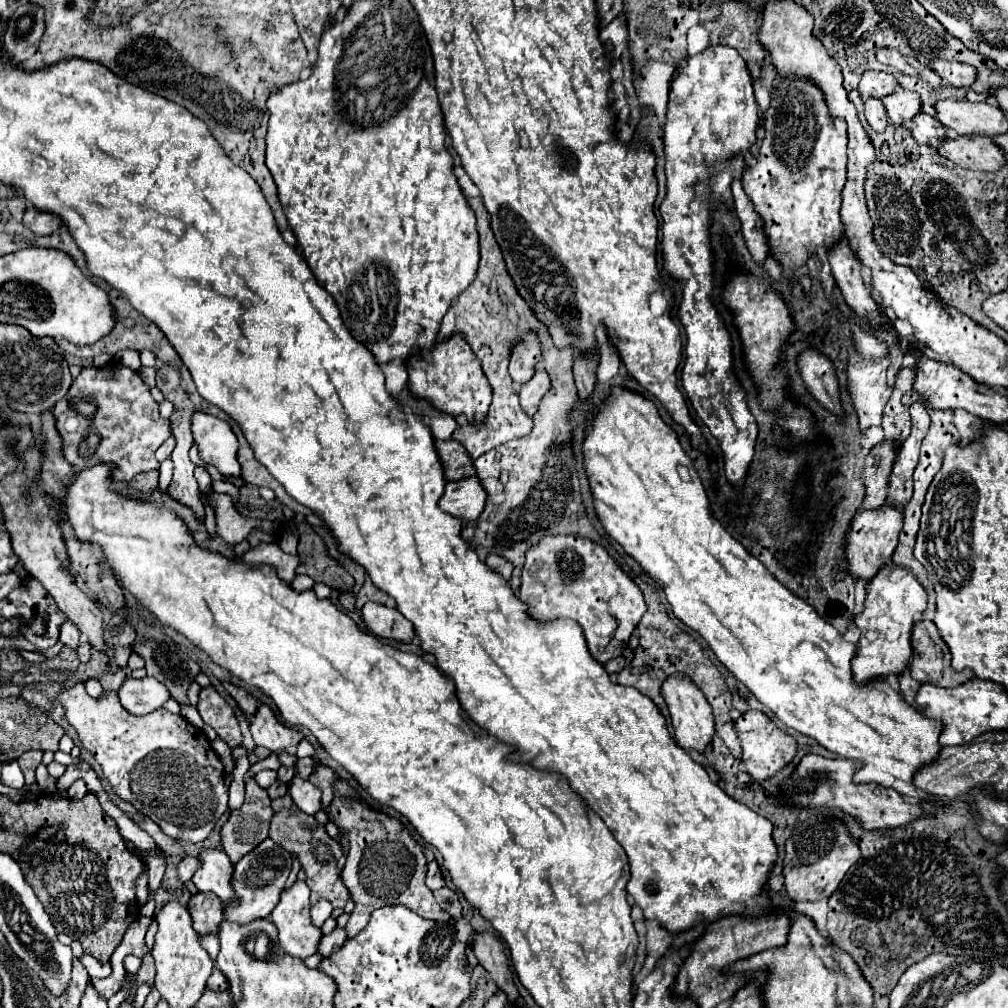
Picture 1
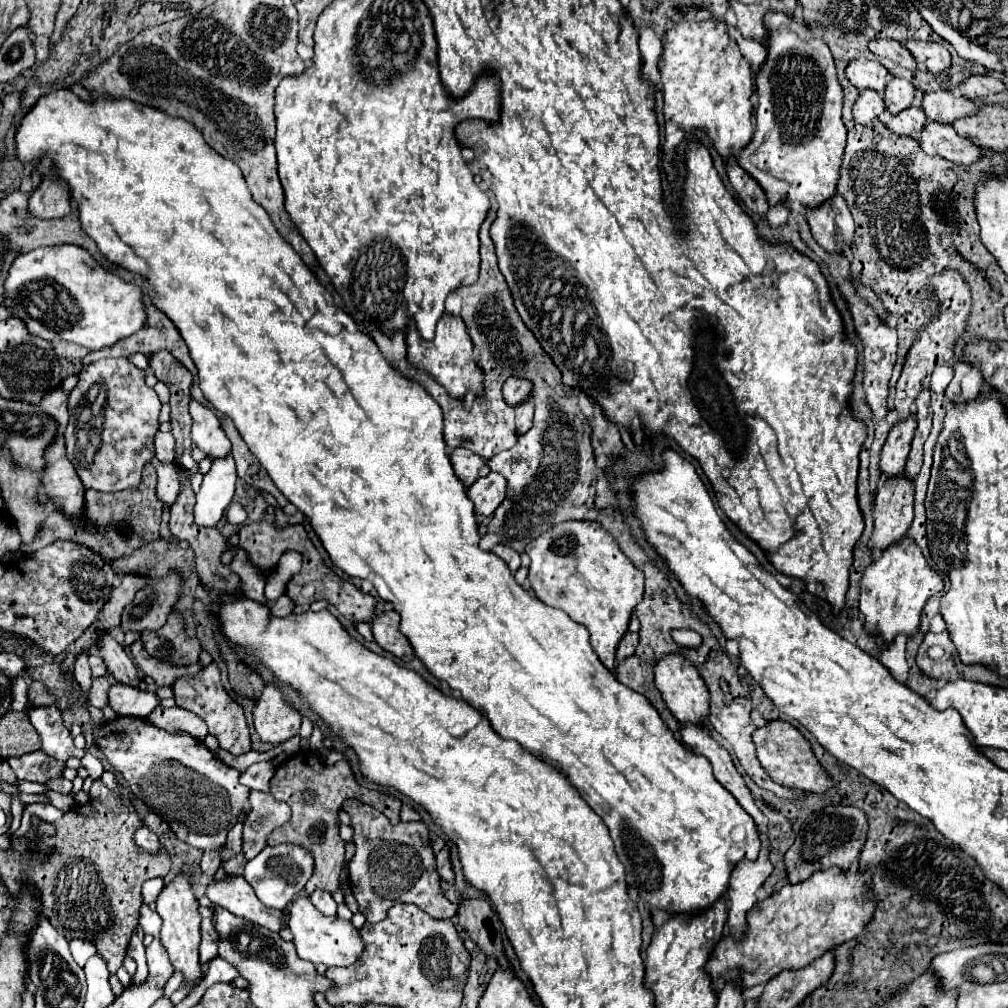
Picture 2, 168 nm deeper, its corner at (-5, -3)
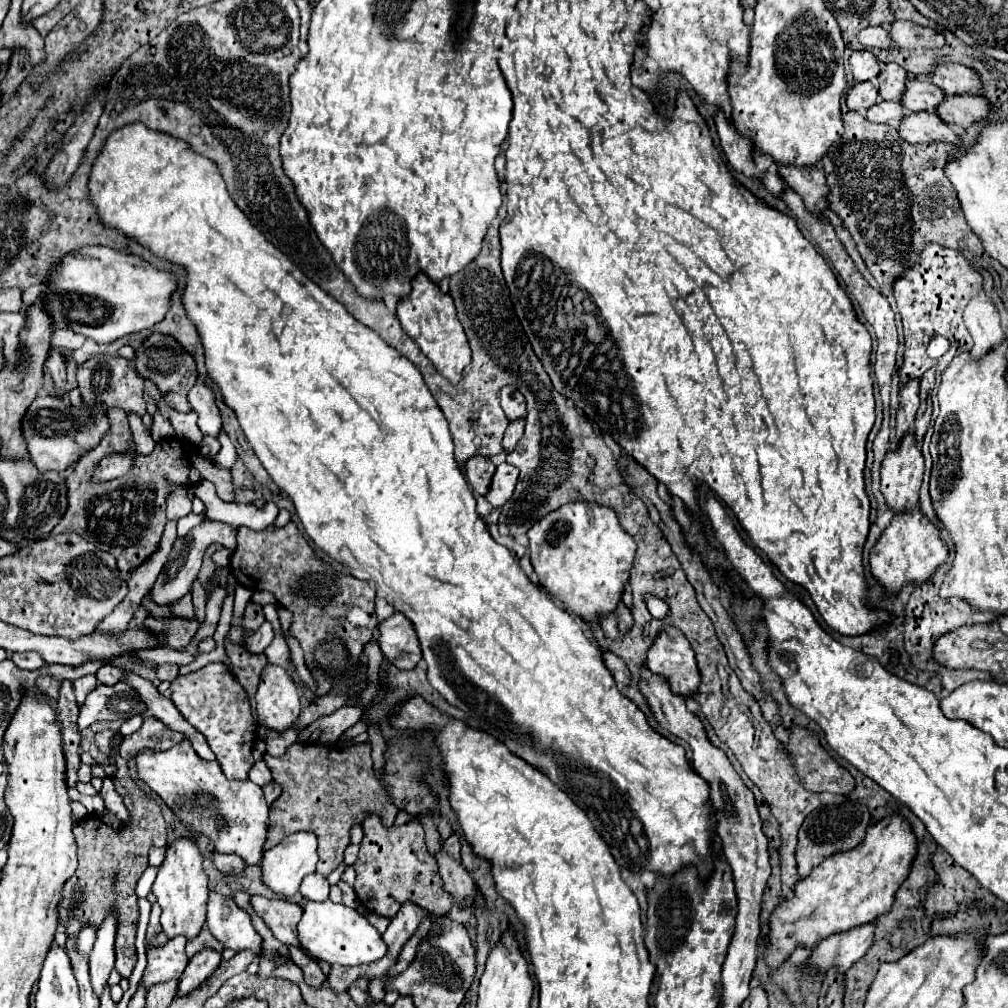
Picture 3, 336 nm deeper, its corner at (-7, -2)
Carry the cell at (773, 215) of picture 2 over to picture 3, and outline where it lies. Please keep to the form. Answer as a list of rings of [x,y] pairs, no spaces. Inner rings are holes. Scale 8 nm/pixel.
[[[771,166],[771,168],[761,176],[761,182],[763,182],[763,186],[765,186],[771,194],[775,194],[775,196],[781,196],[781,194],[783,194],[785,182],[783,182],[783,178],[777,174],[775,166]]]

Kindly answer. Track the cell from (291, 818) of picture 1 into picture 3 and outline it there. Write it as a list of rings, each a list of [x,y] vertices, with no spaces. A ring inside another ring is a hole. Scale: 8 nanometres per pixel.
[[[361,742],[355,744],[351,748],[335,748],[335,746],[311,746],[311,744],[291,744],[283,756],[271,756],[265,754],[263,762],[269,766],[273,780],[277,784],[281,784],[283,792],[281,796],[269,806],[269,834],[267,834],[267,842],[265,842],[265,850],[273,848],[283,836],[289,836],[291,832],[297,830],[311,830],[317,834],[317,854],[319,854],[319,862],[317,862],[317,872],[323,876],[329,876],[331,870],[335,870],[341,862],[343,862],[343,852],[345,848],[351,844],[349,840],[349,830],[355,824],[361,824],[361,820],[365,820],[371,814],[377,814],[383,824],[387,824],[389,828],[393,826],[393,820],[397,816],[397,808],[387,800],[385,790],[381,788],[381,784],[377,782],[375,774],[373,774],[373,760],[371,760],[371,744],[369,742]]]

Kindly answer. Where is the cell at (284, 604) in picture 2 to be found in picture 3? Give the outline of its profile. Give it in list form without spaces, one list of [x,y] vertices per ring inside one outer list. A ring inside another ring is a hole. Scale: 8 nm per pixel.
[[[263,622],[261,628],[247,634],[245,650],[251,654],[263,654],[263,650],[271,644],[271,640],[273,640],[273,626],[271,622]]]

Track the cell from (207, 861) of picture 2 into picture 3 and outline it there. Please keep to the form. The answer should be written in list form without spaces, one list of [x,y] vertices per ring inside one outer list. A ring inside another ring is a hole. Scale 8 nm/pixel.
[[[215,852],[213,854],[213,862],[215,862],[217,870],[221,870],[225,874],[239,874],[247,866],[243,862],[243,858],[239,858],[237,854],[219,854],[219,852]]]

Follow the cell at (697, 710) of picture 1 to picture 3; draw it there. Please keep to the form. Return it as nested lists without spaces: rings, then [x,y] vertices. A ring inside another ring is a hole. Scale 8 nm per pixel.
[[[663,626],[657,634],[657,640],[647,652],[647,668],[653,674],[663,674],[673,694],[679,696],[693,694],[701,682],[691,644],[685,634],[673,626]]]

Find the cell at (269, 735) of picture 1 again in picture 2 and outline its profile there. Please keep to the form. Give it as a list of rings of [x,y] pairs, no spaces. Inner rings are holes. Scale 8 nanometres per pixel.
[[[267,685],[265,691],[259,695],[253,719],[255,719],[255,731],[261,737],[261,741],[271,745],[279,745],[295,737],[301,725],[299,713],[295,713],[287,705],[283,695],[273,685]]]

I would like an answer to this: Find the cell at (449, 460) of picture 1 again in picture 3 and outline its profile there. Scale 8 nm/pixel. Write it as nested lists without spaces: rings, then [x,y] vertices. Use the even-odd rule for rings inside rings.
[[[475,456],[465,464],[465,478],[477,496],[487,494],[493,474],[495,474],[495,464],[489,458]]]

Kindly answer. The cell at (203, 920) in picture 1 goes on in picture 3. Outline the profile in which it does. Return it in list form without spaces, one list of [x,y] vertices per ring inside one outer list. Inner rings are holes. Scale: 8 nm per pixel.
[[[201,950],[199,954],[195,954],[189,960],[189,964],[187,964],[185,972],[181,974],[181,978],[177,980],[179,994],[175,998],[187,996],[191,990],[201,986],[201,982],[209,978],[209,974],[219,966],[219,962],[221,962],[221,954],[217,954],[215,950]]]

